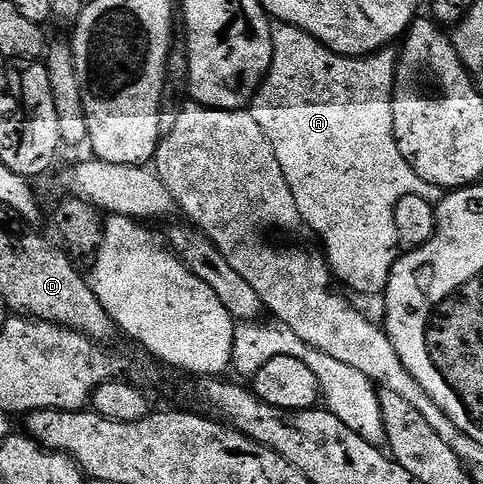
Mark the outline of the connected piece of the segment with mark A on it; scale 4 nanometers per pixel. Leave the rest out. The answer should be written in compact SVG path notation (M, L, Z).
M280 21L273 23L271 41L273 60L253 98L251 113L259 121L259 129L267 133L275 157L279 157L283 177L287 177L295 205L299 205L302 224L321 234L320 246L330 268L337 269L344 259L365 259L365 271L357 275L357 287L365 295L380 296L399 258L395 205L399 205L406 193L430 200L439 191L435 185L414 175L403 153L397 151L393 81L397 77L398 52L386 49L364 57L337 55L322 47L311 33Z

